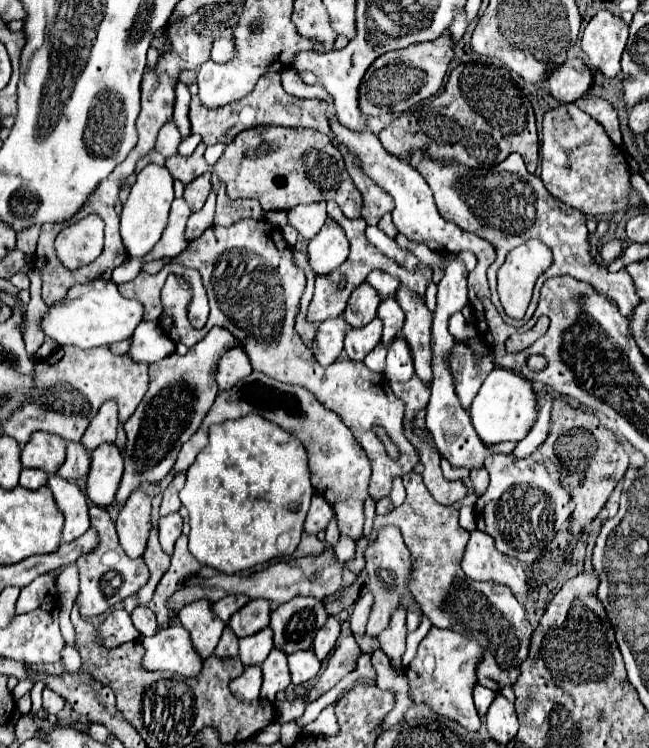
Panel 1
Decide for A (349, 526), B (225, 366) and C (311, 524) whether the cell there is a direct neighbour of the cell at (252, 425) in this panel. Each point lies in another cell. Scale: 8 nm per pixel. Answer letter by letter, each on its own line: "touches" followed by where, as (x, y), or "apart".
A: touches (272, 422)
B: apart
C: touches (307, 512)

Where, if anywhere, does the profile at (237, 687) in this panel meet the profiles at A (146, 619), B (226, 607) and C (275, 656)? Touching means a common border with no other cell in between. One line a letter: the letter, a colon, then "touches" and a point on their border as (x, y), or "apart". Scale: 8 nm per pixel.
A: apart
B: apart
C: touches (261, 682)

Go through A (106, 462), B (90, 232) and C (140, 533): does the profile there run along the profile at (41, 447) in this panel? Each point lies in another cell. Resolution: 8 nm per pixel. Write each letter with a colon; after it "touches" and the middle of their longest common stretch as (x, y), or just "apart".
A: apart
B: apart
C: apart

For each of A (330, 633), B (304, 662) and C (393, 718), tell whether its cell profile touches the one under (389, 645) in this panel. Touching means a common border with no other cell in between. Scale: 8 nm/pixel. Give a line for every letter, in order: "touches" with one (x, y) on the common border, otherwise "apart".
A: apart
B: apart
C: touches (390, 660)

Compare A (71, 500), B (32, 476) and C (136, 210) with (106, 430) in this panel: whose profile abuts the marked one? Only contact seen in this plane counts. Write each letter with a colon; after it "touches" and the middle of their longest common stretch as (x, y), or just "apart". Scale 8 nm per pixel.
A: apart
B: apart
C: apart

